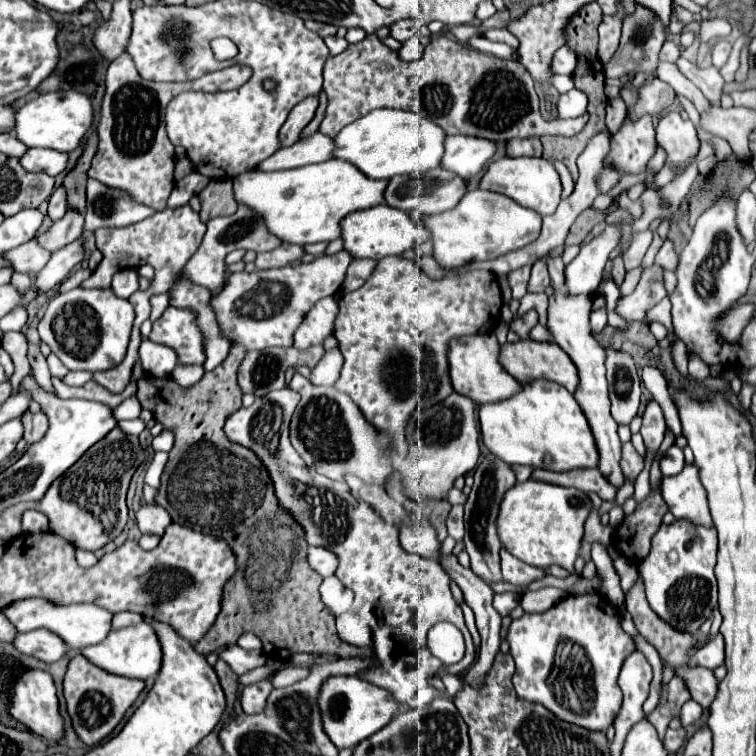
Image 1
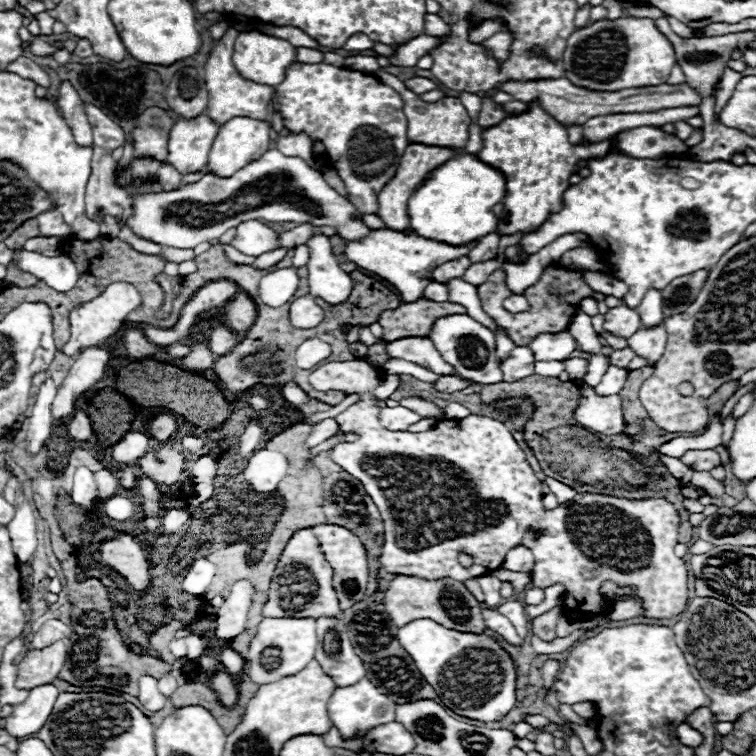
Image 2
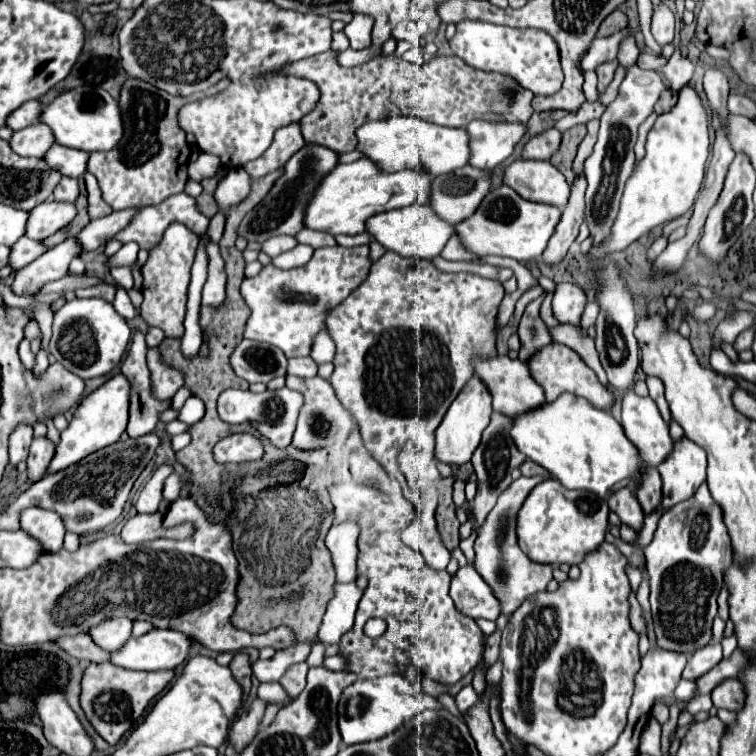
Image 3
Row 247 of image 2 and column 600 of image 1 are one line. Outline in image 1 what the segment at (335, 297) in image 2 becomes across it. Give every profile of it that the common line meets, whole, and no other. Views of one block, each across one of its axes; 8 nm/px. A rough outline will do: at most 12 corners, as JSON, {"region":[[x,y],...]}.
{"region":[[606,308],[590,314],[592,332],[600,332],[606,326]]}

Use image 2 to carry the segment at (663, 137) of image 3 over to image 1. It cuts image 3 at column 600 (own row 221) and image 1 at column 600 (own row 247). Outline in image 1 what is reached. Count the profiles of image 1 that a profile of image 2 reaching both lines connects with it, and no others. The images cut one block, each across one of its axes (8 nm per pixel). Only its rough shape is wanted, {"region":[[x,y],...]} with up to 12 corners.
{"region":[[622,222],[582,246],[566,266],[570,294],[596,292]]}

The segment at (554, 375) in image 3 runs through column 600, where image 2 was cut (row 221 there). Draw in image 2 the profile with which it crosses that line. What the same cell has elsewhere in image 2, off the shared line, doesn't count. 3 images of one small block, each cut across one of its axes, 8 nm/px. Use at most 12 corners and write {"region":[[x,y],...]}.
{"region":[[408,144],[376,214],[392,230],[410,224],[408,198],[434,168],[464,150]]}

